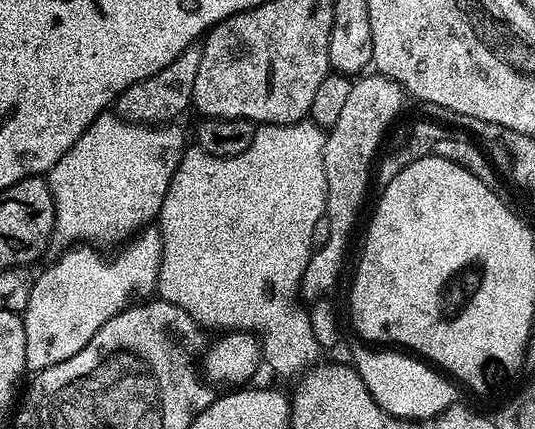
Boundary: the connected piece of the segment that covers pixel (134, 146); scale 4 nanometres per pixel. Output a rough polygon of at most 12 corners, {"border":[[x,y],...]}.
{"border":[[106,112],[49,169],[53,233],[128,243],[160,215],[177,124]]}

